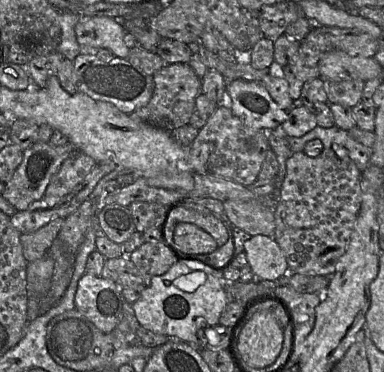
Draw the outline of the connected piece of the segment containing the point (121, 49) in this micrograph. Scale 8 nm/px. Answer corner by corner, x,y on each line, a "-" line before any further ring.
107,16
81,17
75,33
81,46
106,48
115,57
129,58
132,45
128,42
124,25
117,19

